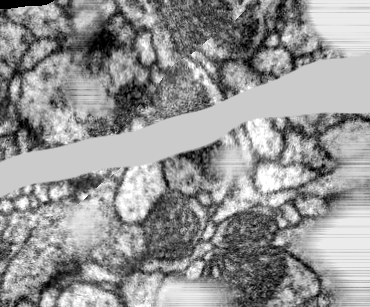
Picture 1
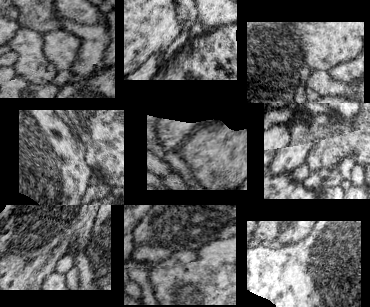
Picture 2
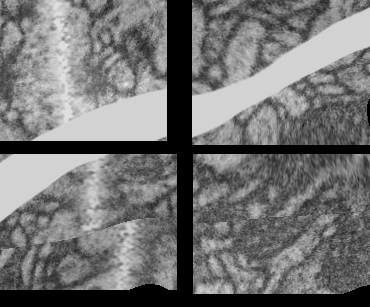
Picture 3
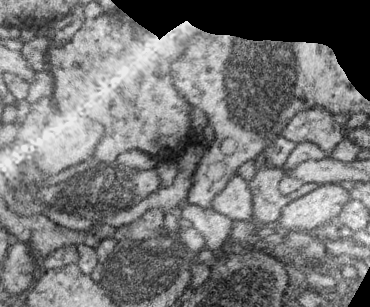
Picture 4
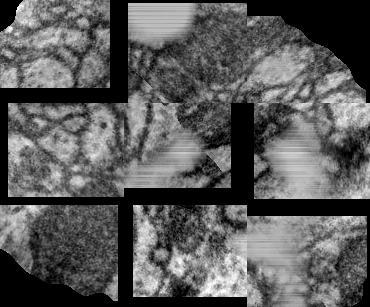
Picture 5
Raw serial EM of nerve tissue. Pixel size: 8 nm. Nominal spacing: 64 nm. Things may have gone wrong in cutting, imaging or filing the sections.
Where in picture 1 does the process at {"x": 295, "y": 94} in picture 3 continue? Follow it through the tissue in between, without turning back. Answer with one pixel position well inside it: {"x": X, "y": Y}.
{"x": 278, "y": 61}

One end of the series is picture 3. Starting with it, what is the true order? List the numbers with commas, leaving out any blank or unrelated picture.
3, 4, 2, 5, 1

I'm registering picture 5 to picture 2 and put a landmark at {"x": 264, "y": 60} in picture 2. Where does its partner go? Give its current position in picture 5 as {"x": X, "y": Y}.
{"x": 207, "y": 48}

